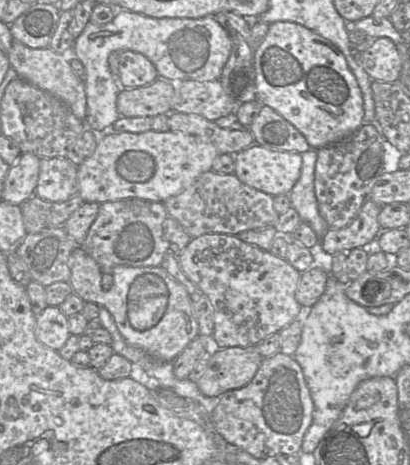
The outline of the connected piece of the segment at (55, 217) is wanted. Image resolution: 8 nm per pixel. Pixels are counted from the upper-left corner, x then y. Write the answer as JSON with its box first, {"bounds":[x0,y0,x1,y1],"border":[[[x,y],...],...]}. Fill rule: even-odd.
{"bounds":[20,194,84,234],"border":[[[35,194],[20,205],[27,234],[36,234],[62,226],[84,204],[80,195],[64,202],[46,201]]]}

